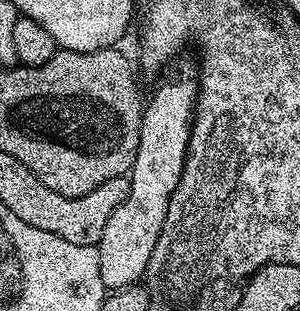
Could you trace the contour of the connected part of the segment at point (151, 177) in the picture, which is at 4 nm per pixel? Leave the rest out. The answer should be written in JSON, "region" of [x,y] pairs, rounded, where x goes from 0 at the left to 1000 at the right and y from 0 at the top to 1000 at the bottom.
{"region":[[[597,203],[557,232],[560,267],[540,270],[477,347],[460,492],[447,505],[433,553],[433,621],[420,646],[407,646],[393,672],[380,672],[367,711],[353,711],[353,736],[340,736],[327,785],[340,916],[373,942],[407,936],[420,923],[450,923],[477,900],[500,814],[513,814],[513,788],[527,788],[527,762],[553,711],[567,633],[607,563],[627,457],[640,437],[660,235],[643,206],[637,215],[627,203]]]}

